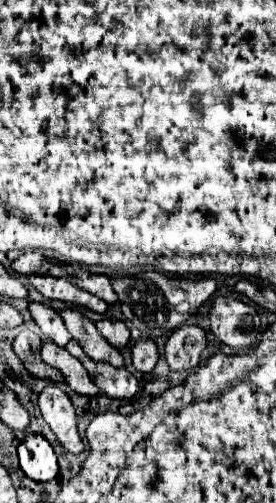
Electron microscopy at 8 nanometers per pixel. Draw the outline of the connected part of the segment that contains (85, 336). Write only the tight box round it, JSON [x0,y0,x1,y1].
[62,310,124,366]

